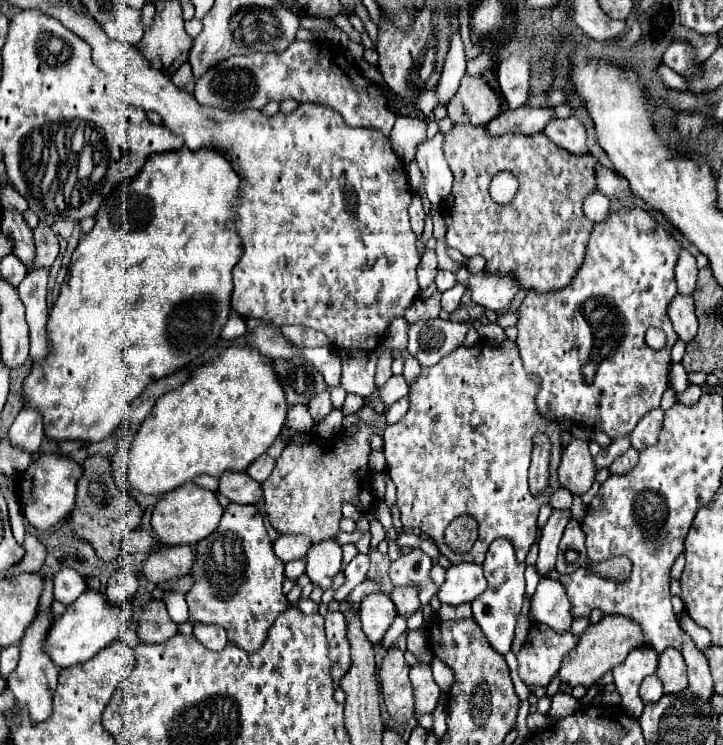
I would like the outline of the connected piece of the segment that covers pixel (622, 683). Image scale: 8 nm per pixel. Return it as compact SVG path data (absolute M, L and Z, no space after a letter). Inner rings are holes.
M643 645L633 649L629 657L611 671L615 687L623 697L621 705L633 719L639 719L643 711L643 701L639 699L637 693L639 685L647 675L653 675L655 669L657 669L657 651L649 649L649 645Z

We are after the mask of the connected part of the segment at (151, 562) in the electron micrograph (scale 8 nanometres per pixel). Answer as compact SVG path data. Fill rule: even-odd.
M173 545L173 547L161 547L149 559L143 563L143 577L161 583L169 581L173 577L187 575L195 561L195 547L191 545Z

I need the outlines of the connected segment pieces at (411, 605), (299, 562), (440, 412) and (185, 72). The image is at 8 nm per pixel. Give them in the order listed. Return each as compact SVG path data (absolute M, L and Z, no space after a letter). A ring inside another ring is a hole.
M413 587L393 589L393 601L395 601L397 613L403 617L409 617L419 609L419 597L417 597L417 591Z
M295 559L295 561L285 565L285 577L291 581L297 581L303 573L305 573L305 561L303 559Z
M479 341L475 347L457 347L453 353L443 357L433 367L423 367L419 379L411 385L409 411L407 415L385 429L385 457L389 477L397 487L397 505L401 509L403 527L417 527L435 539L441 555L445 555L451 565L457 563L477 563L483 565L489 545L505 537L515 549L517 563L525 561L529 547L535 543L537 513L543 505L551 501L551 491L557 491L561 485L557 481L557 467L561 461L561 427L555 421L543 419L535 405L537 397L537 377L527 373L519 351L513 341L505 341L499 347L493 347L487 341ZM533 433L547 433L551 437L551 485L541 497L533 497L527 483L527 469L533 449ZM469 515L479 525L479 537L469 553L453 553L443 533L447 525L461 517Z
M185 61L177 71L175 71L175 75L173 75L173 83L177 85L177 87L185 87L187 83L191 83L193 81L193 73L191 73L191 69L189 69L189 63Z

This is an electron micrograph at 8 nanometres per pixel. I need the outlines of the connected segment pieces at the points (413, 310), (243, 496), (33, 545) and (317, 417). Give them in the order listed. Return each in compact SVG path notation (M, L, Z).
M439 291L433 293L431 297L417 297L415 303L405 311L407 323L421 321L421 319L435 319L435 317L439 317L439 311L441 311L439 299L441 299L441 293L439 293Z
M245 471L241 473L223 473L219 477L219 489L221 495L225 495L233 503L241 505L253 505L263 497L263 489L257 481L253 481Z
M25 535L25 541L23 541L23 547L25 547L25 557L23 561L11 569L9 573L5 573L5 577L17 577L21 573L33 573L33 571L39 571L43 561L45 561L45 547L37 541L37 537L33 535Z
M323 391L317 397L313 397L313 401L309 401L307 407L309 407L309 413L311 413L315 423L323 421L331 413L331 409L333 409L331 407L331 399L329 399L329 391Z

